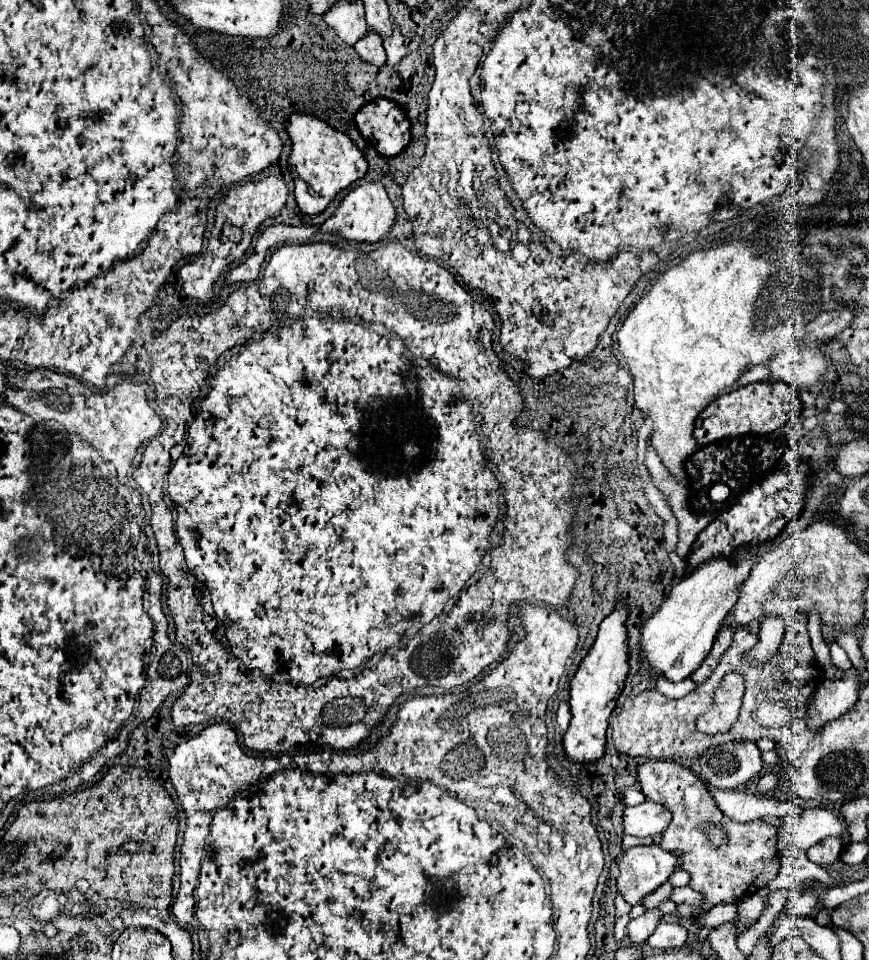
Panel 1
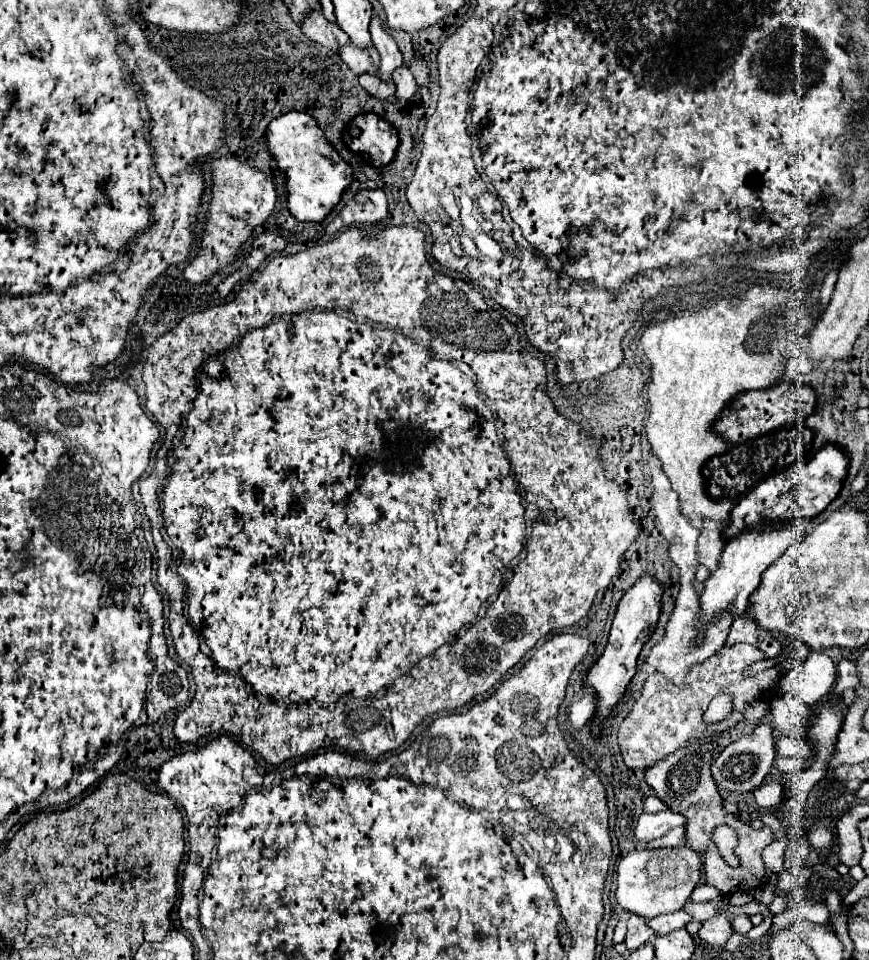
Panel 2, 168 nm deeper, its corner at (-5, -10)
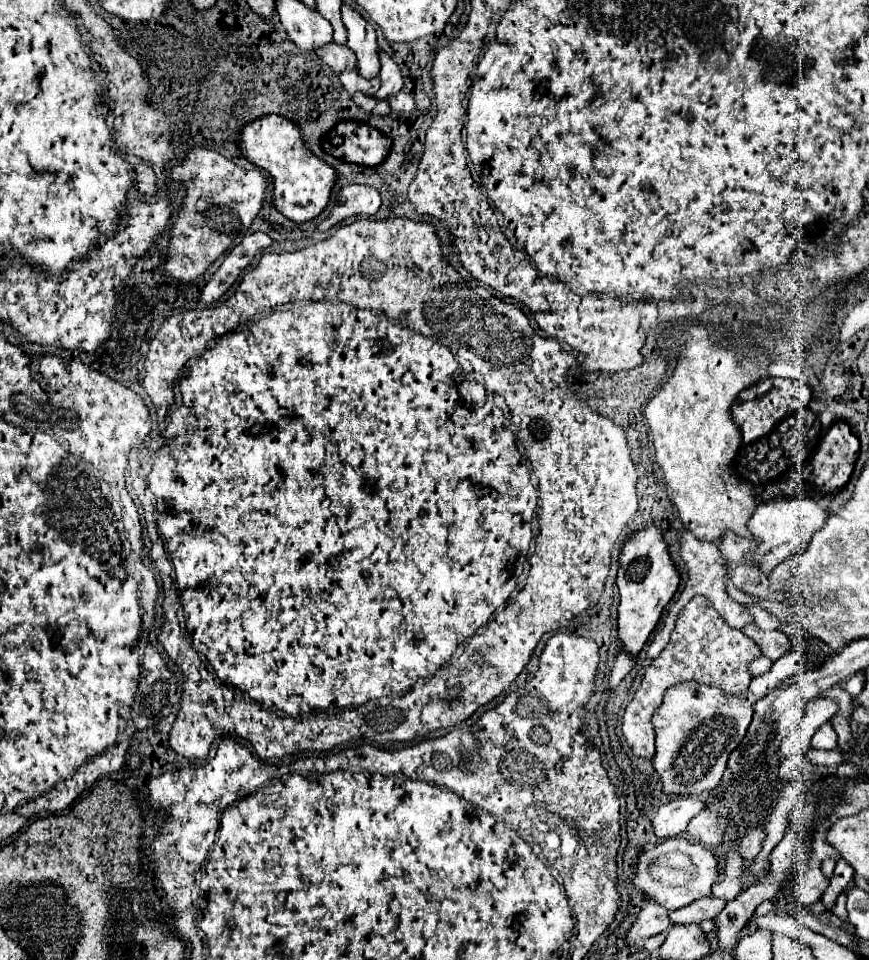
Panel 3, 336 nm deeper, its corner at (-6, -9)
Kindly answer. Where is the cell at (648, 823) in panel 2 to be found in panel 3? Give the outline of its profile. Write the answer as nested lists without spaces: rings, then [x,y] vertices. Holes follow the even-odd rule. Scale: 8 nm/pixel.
[[[679,797],[673,799],[657,809],[657,815],[653,817],[653,829],[659,839],[669,839],[681,835],[689,821],[705,809],[705,803],[699,797]]]

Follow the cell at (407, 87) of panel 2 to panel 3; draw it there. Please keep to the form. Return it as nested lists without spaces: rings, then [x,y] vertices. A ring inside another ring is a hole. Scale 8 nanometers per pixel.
[[[399,91],[397,95],[389,97],[389,105],[391,105],[391,109],[397,111],[397,113],[411,113],[411,111],[415,109],[413,97],[411,97],[409,93],[405,93],[405,91]]]

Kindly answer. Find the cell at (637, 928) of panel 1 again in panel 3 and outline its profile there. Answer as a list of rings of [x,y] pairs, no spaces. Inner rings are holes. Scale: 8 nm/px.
[[[703,897],[683,909],[671,911],[669,917],[673,923],[681,923],[681,925],[691,925],[691,923],[701,923],[705,919],[715,919],[723,907],[727,905],[727,901],[717,899],[717,897]]]

